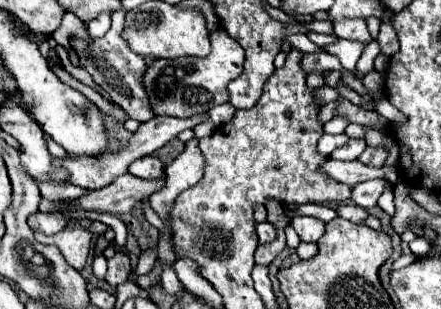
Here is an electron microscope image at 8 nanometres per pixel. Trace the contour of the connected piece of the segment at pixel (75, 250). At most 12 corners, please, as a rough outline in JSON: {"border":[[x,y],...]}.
{"border":[[67,227],[57,235],[35,233],[55,245],[65,261],[81,271],[87,263],[91,233]]}

